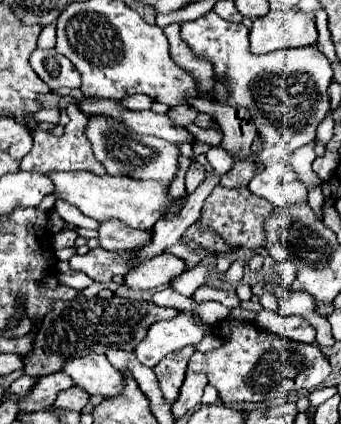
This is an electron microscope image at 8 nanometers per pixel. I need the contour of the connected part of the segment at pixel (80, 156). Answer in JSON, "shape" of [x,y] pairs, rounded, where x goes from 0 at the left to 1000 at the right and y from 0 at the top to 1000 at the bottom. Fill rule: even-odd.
{"shape":[[[217,248],[199,252],[205,290],[194,295],[194,309],[182,323],[158,323],[141,309],[106,309],[100,314],[100,342],[88,361],[65,375],[59,399],[65,403],[111,403],[111,408],[147,408],[147,403],[270,403],[282,413],[305,413],[311,399],[299,399],[299,384],[282,380],[264,337],[240,318],[240,304],[252,300],[252,271],[235,267]]]}

